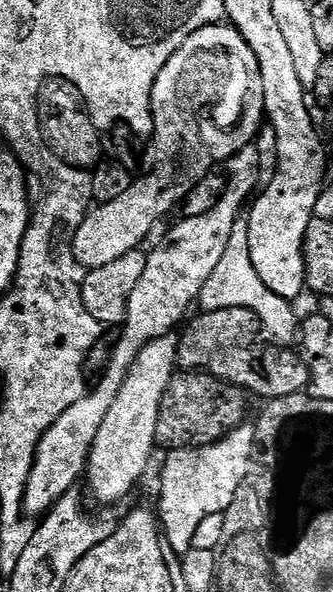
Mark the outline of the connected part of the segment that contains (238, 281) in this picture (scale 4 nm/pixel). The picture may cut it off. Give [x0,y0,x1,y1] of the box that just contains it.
[199,218,296,324]

